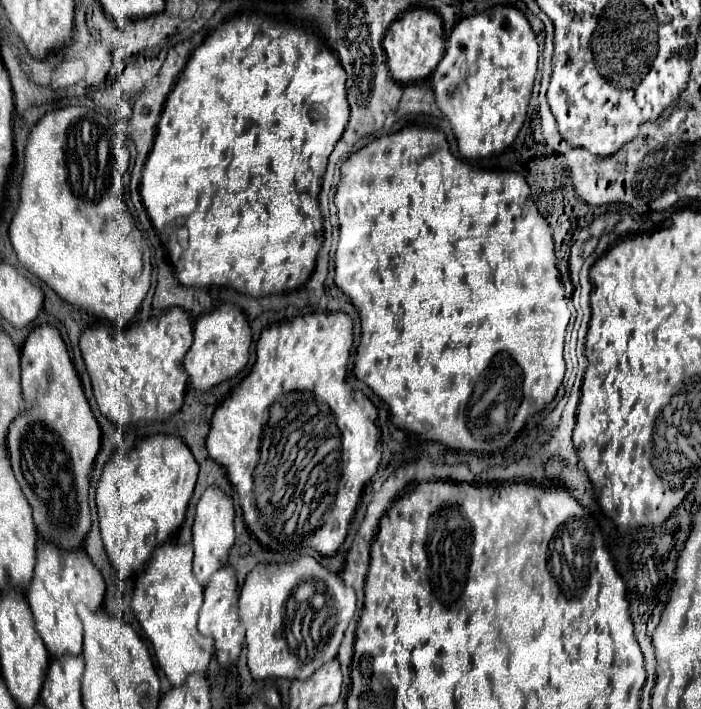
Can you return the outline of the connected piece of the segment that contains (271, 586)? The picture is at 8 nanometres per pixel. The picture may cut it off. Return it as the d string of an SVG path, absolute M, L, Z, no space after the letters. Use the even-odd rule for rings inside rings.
M304 555L292 563L258 563L246 577L240 589L240 617L246 621L246 647L248 667L252 677L258 679L304 679L320 665L332 661L338 653L344 631L356 609L356 593L340 581L338 573L328 571L314 557ZM300 585L310 585L310 591L298 595Z

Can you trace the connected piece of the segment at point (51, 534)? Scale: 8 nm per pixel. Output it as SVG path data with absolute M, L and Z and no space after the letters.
M52 325L36 327L22 347L22 397L30 405L30 409L20 413L12 421L6 441L16 479L34 511L38 535L50 539L62 549L78 549L82 547L82 541L90 531L88 489L90 489L90 471L96 453L100 449L100 427L88 405L82 383L74 371L68 349L58 329Z

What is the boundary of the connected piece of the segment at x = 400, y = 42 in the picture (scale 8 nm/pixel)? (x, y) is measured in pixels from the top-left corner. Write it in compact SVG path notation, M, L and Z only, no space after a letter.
M410 9L402 13L384 35L382 49L388 59L392 79L398 83L410 83L426 79L442 59L444 53L444 25L438 13L432 9Z

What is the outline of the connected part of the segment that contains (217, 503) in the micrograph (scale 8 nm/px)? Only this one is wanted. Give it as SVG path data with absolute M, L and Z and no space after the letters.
M216 485L206 487L202 497L198 499L192 535L194 535L194 541L192 541L194 543L194 575L202 585L206 585L212 573L226 563L228 551L234 543L234 507L232 507L232 499L220 487Z

